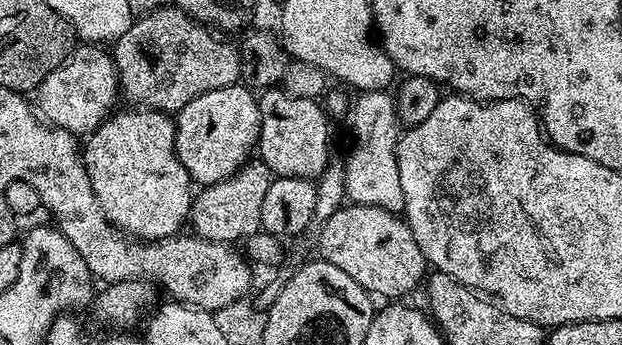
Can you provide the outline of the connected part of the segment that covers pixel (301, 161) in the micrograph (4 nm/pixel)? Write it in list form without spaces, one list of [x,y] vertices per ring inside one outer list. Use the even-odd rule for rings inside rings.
[[[284,87],[266,88],[257,106],[261,112],[261,126],[256,152],[274,178],[303,177],[317,179],[329,165],[329,122],[320,100],[303,99],[291,95]]]

